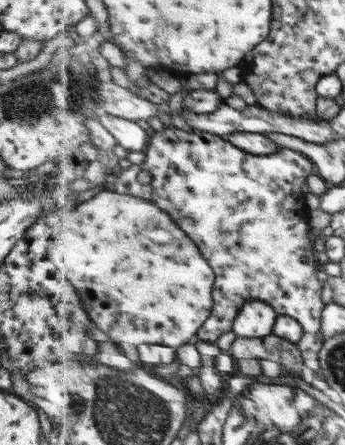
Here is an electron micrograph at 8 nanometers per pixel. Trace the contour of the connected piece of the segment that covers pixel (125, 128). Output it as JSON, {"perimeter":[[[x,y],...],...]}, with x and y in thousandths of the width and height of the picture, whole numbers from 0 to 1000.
{"perimeter":[[[290,252],[287,265],[290,276],[328,301],[342,324],[368,339],[420,339],[435,308],[394,272],[345,265],[345,261],[328,261],[310,252]]]}

